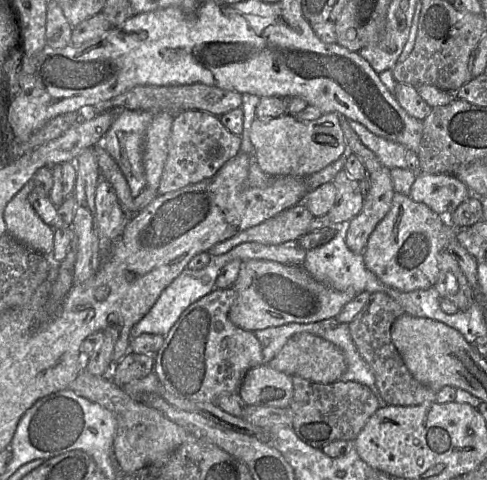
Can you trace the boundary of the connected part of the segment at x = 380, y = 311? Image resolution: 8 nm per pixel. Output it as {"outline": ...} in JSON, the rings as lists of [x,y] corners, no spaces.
{"outline":[[[383,292],[373,293],[365,306],[348,323],[351,338],[360,356],[370,367],[379,393],[387,405],[415,406],[435,402],[437,393],[411,375],[392,342],[392,324],[403,314],[405,310],[396,300]]]}

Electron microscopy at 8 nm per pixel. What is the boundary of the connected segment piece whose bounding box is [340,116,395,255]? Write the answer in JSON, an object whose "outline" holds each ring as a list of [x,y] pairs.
{"outline":[[[340,116],[340,124],[344,133],[345,141],[348,146],[348,152],[354,153],[361,159],[370,179],[370,191],[364,197],[363,208],[358,215],[356,215],[353,219],[349,221],[345,239],[347,247],[352,252],[363,255],[371,233],[374,231],[376,226],[382,221],[382,219],[387,215],[392,206],[392,200],[395,194],[395,190],[390,174],[391,169],[385,167],[380,162],[378,157],[361,142],[358,135],[349,125],[347,118],[345,118],[344,116]]]}

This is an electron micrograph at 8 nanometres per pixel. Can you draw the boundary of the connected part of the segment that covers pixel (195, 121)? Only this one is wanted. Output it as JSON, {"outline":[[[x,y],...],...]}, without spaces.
{"outline":[[[188,110],[175,116],[168,141],[168,156],[162,173],[158,195],[180,190],[211,178],[241,147],[240,137],[229,132],[218,116],[199,110]]]}

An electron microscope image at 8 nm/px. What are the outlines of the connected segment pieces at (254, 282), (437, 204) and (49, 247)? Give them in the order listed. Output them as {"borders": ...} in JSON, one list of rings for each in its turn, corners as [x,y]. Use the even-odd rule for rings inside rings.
{"borders":[[[[249,260],[232,285],[237,297],[228,317],[237,327],[258,331],[290,323],[309,324],[336,317],[357,294],[337,291],[316,281],[306,270],[268,260]]],[[[417,173],[409,197],[427,205],[439,215],[452,215],[471,195],[467,185],[455,175]]],[[[34,179],[7,203],[3,217],[7,233],[31,249],[51,256],[54,250],[54,228],[47,225],[35,212],[28,197],[34,190]]]]}

